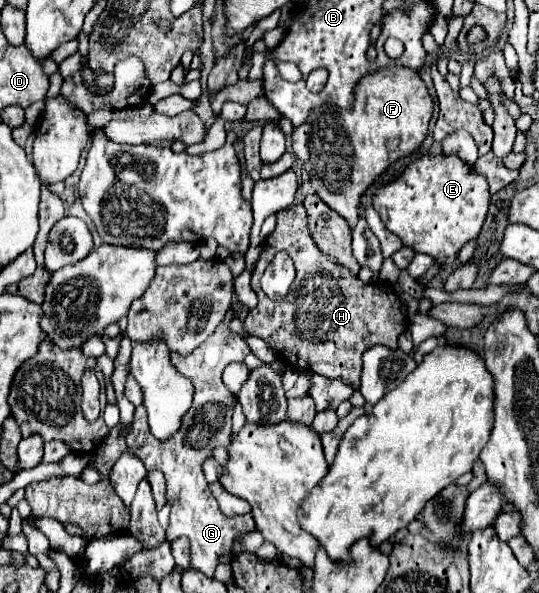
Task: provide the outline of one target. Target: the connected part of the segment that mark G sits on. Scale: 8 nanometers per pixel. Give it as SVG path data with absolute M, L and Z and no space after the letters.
M228 309L224 321L216 327L216 331L200 347L196 347L190 355L170 355L172 365L178 369L178 373L188 377L196 387L192 409L190 409L190 413L186 413L180 431L166 441L156 439L148 431L146 409L136 407L134 427L132 427L130 435L126 437L128 451L132 449L134 455L146 465L148 471L158 469L164 473L166 485L168 485L166 497L176 499L172 505L172 511L170 511L170 525L166 529L166 535L170 541L186 535L192 545L190 547L192 549L192 567L206 575L214 575L218 559L230 551L236 533L252 531L256 527L252 517L242 517L242 515L228 517L218 509L218 503L216 503L216 499L208 487L208 481L204 477L204 471L202 471L202 463L212 457L214 447L228 445L230 435L232 435L232 431L230 431L232 411L234 411L238 399L222 383L222 371L226 365L230 365L234 361L244 361L244 357L250 353L246 339L242 335L230 331L232 319L234 319L234 311Z

